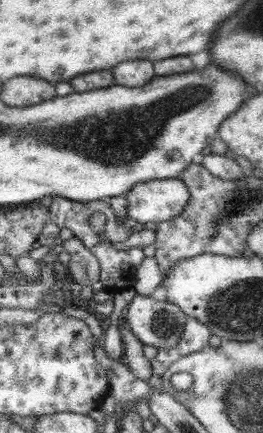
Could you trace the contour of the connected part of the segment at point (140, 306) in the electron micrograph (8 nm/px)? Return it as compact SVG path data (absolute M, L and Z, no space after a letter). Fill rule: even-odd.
M136 294L128 305L129 313L124 313L129 319L130 329L146 346L151 345L161 349L164 354L166 351L175 347L184 334L187 322L190 317L177 306L174 302L167 300L157 301L147 295Z

